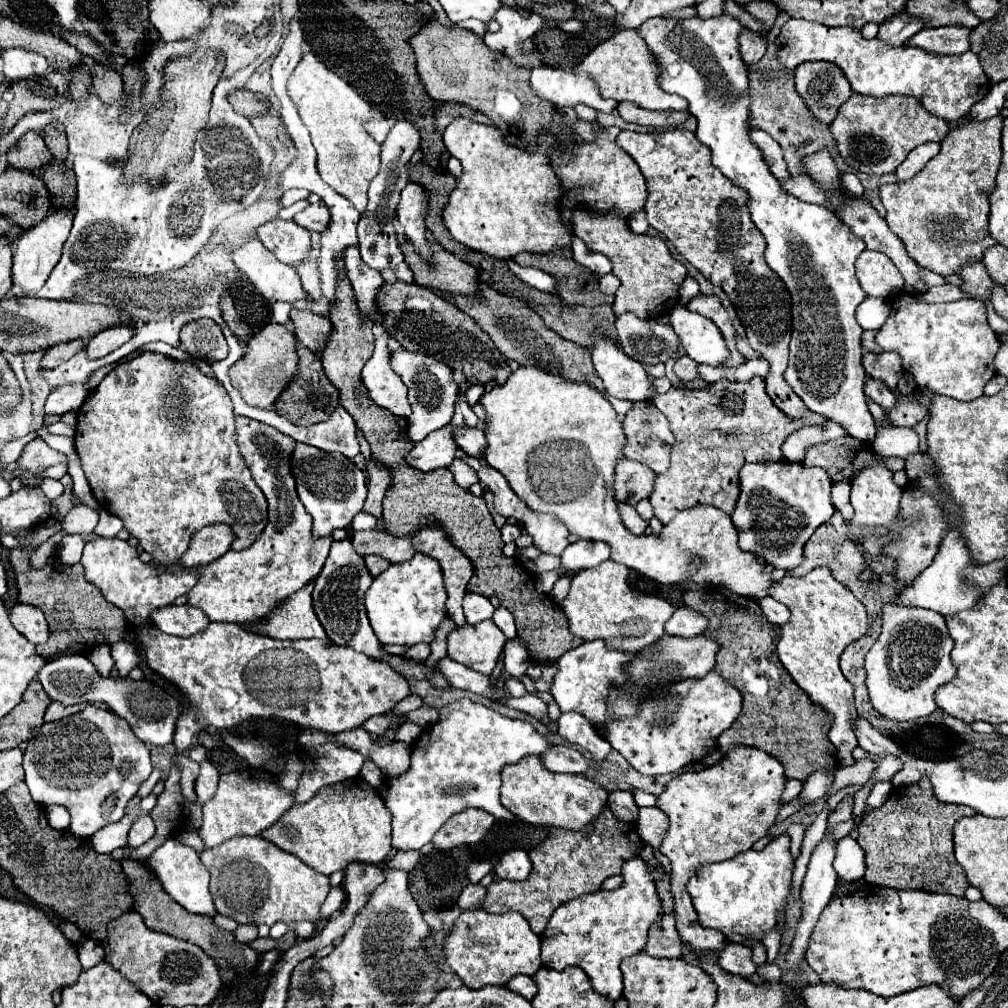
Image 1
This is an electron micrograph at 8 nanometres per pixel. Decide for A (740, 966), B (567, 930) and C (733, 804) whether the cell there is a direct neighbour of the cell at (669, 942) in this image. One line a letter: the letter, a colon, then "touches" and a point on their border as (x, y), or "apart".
A: apart
B: touches (658, 919)
C: touches (673, 912)

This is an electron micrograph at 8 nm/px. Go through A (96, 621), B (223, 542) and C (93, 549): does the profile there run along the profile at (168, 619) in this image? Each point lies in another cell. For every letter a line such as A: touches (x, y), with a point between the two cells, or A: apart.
A: apart
B: apart
C: touches (155, 610)

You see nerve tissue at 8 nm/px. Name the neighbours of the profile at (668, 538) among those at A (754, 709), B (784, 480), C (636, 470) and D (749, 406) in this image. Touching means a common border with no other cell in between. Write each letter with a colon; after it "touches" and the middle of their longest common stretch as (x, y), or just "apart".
A: touches (732, 591)
B: touches (741, 548)
C: touches (614, 478)
D: touches (697, 506)

